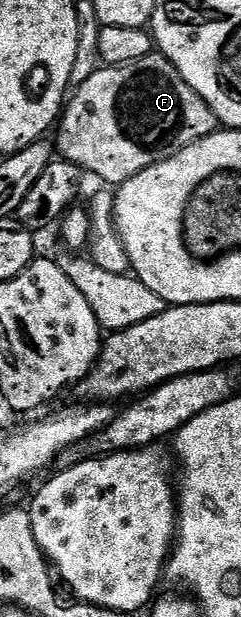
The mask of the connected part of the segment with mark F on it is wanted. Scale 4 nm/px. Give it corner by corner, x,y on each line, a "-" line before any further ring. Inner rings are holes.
153,52
134,60
134,64
104,66
86,84
75,87
58,119
54,146
61,159
118,188
138,172
178,156
182,148
190,148
217,129
216,117
206,100
182,80
170,60

